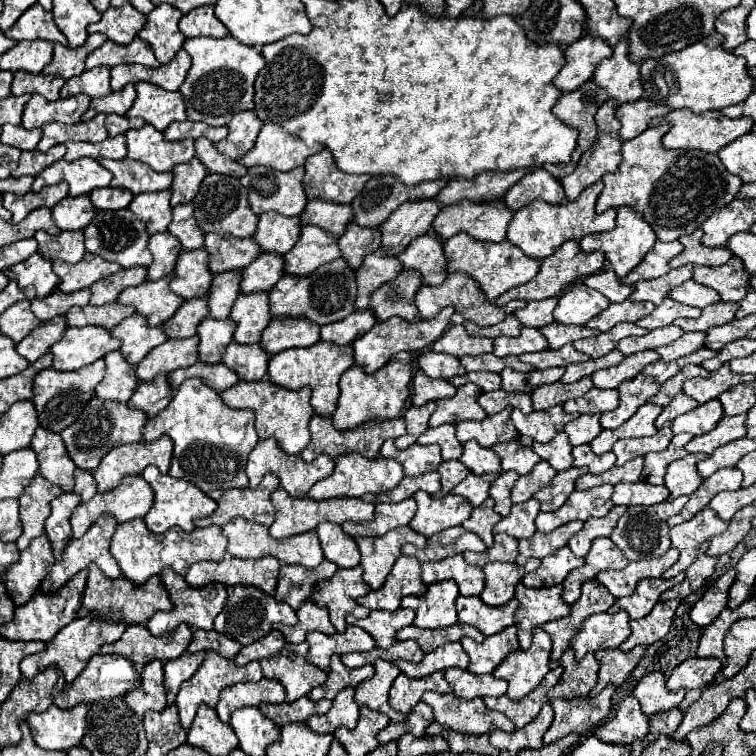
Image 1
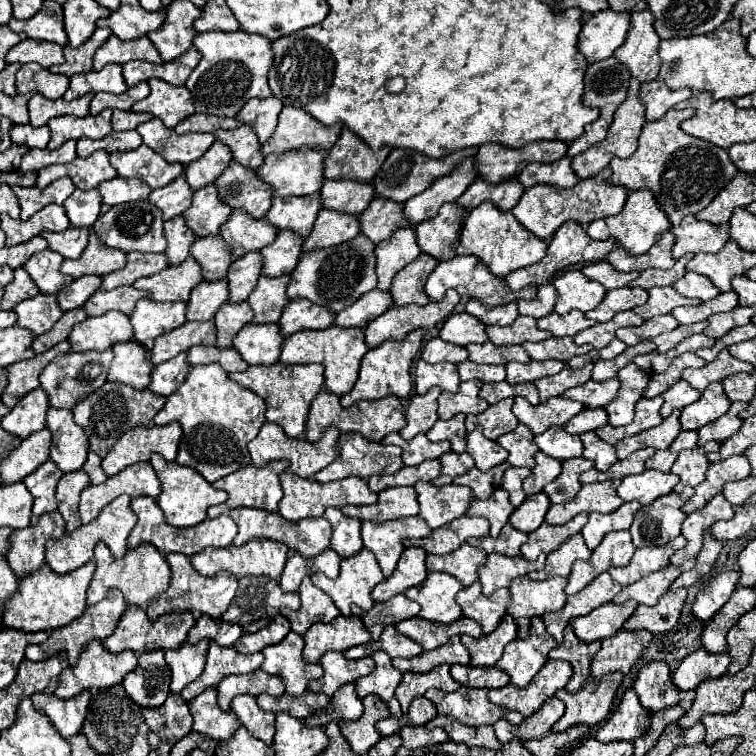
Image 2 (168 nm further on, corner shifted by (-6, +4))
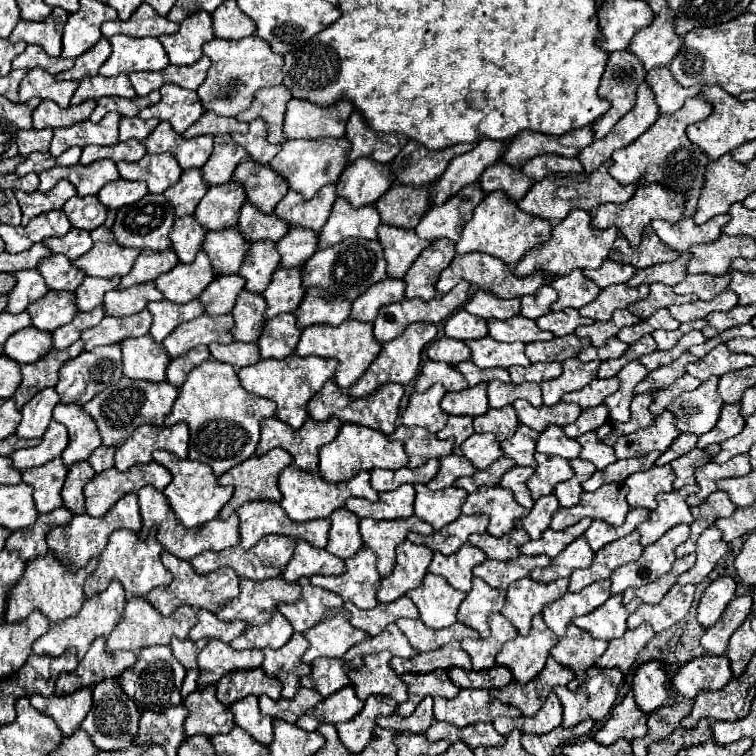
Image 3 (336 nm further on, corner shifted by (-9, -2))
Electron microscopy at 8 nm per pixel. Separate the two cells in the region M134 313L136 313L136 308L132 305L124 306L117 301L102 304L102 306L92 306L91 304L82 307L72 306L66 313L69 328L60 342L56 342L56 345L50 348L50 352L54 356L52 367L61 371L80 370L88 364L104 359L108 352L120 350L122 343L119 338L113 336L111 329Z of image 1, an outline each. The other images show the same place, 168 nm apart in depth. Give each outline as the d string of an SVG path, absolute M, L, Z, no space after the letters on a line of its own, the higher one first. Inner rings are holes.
M113 301L102 306L72 306L66 313L69 327L81 328L82 326L101 326L106 330L118 326L124 318L136 313L136 308L132 305L124 306L123 304Z
M101 326L69 327L60 342L50 348L54 356L52 367L61 371L80 370L121 346L119 338Z

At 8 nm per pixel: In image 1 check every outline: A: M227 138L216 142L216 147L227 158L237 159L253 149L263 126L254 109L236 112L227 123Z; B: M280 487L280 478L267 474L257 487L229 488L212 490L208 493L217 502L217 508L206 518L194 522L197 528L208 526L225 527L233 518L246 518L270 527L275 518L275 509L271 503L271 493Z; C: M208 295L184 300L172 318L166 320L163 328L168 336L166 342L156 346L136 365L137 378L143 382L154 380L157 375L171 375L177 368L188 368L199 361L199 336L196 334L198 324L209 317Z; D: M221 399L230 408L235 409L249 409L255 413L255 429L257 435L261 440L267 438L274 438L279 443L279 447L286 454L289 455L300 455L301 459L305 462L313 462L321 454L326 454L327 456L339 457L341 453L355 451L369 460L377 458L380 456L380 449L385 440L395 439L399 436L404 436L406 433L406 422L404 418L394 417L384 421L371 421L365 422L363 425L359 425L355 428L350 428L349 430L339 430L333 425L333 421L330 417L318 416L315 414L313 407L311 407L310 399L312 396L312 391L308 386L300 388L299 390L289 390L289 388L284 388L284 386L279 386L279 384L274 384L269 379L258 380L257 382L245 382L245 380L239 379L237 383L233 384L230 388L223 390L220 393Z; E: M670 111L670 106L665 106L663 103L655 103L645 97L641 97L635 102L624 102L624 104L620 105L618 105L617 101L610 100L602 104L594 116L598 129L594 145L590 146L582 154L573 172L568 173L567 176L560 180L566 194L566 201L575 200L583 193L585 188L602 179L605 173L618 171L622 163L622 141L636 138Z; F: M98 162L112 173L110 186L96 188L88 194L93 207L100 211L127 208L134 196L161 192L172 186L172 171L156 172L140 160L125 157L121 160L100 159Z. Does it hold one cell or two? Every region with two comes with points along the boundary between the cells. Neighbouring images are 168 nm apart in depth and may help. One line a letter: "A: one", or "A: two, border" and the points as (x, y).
A: one
B: one
C: two, border (195, 334), (183, 338), (170, 337), (168, 339)
D: two, border (314, 413), (307, 422), (310, 439), (300, 451), (300, 455)
E: two, border (618, 105), (615, 109), (615, 117), (620, 124), (618, 136), (621, 141)
F: two, border (110, 185), (126, 187), (134, 195)

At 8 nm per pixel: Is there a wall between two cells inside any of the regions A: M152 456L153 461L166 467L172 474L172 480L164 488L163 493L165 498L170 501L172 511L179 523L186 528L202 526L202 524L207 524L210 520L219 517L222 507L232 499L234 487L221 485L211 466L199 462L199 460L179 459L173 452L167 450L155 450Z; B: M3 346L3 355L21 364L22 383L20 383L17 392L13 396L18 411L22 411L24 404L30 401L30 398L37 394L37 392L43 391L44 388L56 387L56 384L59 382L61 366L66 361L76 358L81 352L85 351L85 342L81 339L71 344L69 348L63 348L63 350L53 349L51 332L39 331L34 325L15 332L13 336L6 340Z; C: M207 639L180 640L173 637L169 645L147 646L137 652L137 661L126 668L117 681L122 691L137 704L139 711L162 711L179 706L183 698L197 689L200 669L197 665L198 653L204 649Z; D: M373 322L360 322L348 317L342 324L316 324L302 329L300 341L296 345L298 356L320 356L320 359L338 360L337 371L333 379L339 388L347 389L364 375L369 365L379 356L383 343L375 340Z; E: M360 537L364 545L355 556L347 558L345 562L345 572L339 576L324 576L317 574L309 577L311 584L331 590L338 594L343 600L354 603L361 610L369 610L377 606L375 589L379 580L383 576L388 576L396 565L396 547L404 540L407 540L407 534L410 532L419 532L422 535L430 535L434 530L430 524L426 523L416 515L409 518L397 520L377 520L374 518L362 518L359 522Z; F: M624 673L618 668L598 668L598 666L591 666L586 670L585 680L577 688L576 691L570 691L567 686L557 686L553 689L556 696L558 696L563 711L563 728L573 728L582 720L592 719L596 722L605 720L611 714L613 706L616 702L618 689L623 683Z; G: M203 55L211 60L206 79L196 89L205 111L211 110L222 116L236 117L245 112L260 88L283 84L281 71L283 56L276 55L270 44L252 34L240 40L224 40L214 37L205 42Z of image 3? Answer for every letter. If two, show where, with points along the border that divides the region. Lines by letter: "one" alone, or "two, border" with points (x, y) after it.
A: one
B: two, border (52, 349), (36, 361), (21, 365)
C: two, border (169, 645), (173, 655), (184, 669), (180, 688), (182, 699)
D: one
E: two, border (364, 545), (367, 545), (375, 553), (375, 567), (380, 577)
F: one
G: one

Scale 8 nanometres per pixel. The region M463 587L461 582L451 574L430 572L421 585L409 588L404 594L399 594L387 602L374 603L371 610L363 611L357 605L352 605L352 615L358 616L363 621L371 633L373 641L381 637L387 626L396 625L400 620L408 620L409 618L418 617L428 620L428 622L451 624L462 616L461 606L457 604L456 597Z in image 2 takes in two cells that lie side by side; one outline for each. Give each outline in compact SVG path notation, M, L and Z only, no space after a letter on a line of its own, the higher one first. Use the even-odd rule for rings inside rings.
M430 572L421 585L409 588L404 595L420 604L418 618L428 622L451 624L462 616L456 597L463 587L451 574Z
M399 594L387 602L374 603L371 610L363 611L357 605L352 605L352 615L358 616L371 633L373 641L378 640L390 625L396 625L400 620L418 617L420 604L404 594Z

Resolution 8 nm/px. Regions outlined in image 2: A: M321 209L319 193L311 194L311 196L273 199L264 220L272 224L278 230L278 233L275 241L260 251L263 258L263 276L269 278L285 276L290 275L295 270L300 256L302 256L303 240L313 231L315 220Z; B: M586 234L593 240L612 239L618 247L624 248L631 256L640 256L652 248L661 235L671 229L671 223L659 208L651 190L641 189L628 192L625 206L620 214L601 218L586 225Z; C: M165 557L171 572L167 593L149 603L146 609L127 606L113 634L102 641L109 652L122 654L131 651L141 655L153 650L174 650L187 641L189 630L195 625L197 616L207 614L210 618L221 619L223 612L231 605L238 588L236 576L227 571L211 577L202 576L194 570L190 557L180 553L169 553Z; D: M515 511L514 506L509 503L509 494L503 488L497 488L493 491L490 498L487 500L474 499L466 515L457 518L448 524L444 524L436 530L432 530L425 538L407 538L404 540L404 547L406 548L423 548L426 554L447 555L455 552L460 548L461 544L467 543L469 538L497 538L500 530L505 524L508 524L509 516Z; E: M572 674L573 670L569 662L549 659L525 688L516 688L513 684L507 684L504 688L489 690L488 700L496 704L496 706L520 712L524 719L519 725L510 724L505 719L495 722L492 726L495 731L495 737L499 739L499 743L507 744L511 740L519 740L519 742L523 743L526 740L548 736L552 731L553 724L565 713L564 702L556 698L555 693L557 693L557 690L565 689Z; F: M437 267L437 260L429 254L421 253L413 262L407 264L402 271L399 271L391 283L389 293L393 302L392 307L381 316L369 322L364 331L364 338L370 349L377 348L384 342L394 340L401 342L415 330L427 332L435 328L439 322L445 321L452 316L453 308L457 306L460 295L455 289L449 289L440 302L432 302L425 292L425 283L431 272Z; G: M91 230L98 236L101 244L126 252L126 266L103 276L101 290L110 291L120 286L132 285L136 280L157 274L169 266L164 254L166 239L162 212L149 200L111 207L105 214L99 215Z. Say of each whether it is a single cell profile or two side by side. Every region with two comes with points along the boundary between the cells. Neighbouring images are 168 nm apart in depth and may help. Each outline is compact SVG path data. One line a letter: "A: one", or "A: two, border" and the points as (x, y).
A: two, border (278, 231), (290, 229), (303, 239)
B: one
C: two, border (146, 609), (146, 615), (152, 621), (163, 613), (175, 610), (187, 609), (196, 616)
D: two, border (465, 515), (484, 517), (488, 522), (490, 534)
E: two, border (554, 697), (547, 699), (533, 713), (523, 718)
F: two, border (431, 302), (429, 301), (424, 305), (410, 303), (392, 306)
G: two, border (126, 253), (133, 250), (163, 253)

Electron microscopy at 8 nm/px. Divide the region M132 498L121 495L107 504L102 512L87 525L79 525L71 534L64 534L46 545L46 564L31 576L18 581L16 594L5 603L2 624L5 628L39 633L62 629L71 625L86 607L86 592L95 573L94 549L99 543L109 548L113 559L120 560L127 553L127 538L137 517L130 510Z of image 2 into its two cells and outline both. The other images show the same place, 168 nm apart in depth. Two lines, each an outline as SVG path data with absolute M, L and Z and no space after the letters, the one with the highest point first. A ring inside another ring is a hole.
M121 495L113 502L107 504L102 512L87 525L79 525L77 530L73 530L71 534L64 534L57 540L49 540L46 545L46 563L48 567L56 574L65 575L81 568L87 562L94 561L94 549L99 543L109 548L113 559L120 560L127 553L127 538L135 523L137 517L130 510L130 502L132 498Z
M90 561L69 574L60 575L53 572L47 563L43 564L43 567L33 572L31 576L18 581L16 594L4 606L3 627L27 633L39 633L71 625L71 622L79 618L85 610L86 592L95 570L94 561Z

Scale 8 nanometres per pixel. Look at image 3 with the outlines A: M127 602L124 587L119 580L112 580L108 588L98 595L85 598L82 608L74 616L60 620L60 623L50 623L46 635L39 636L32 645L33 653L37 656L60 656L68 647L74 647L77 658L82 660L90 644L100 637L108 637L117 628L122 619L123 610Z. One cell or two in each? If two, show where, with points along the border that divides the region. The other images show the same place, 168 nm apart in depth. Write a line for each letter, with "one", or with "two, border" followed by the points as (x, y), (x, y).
A: one

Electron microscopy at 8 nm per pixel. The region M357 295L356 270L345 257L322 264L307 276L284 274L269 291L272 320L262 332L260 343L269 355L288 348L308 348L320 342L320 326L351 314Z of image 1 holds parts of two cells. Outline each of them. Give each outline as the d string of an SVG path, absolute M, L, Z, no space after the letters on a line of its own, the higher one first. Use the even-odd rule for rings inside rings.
M338 257L319 266L311 275L296 276L285 273L269 291L269 306L272 317L305 318L320 327L351 314L356 295L356 270L350 268L345 257Z
M272 317L260 343L269 355L288 348L308 348L320 342L320 327L305 318Z

